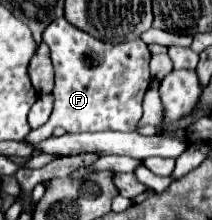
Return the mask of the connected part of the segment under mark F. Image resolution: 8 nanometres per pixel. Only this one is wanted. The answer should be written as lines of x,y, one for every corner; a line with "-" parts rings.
57,18
45,28
43,42
51,48
55,68
53,112
45,126
33,130
25,142
41,142
51,136
53,128
61,126
67,132
133,132
143,116
143,96
149,88
149,48
137,38
133,44
107,44
95,40
83,30
71,26
65,18

